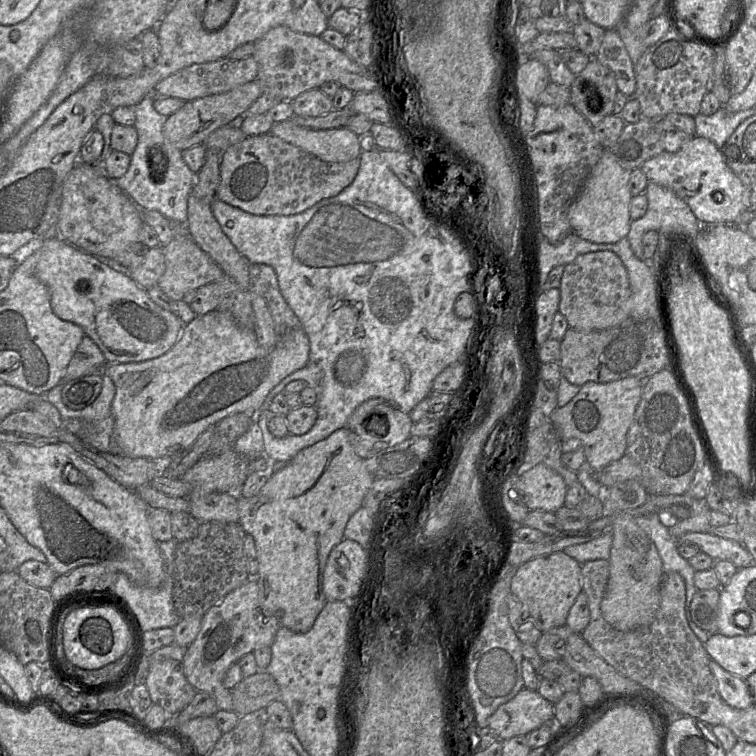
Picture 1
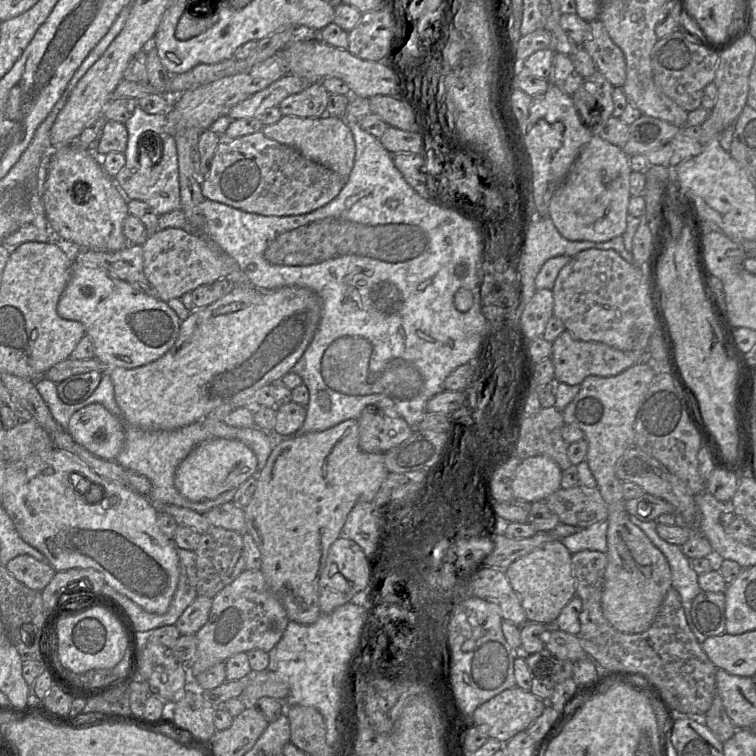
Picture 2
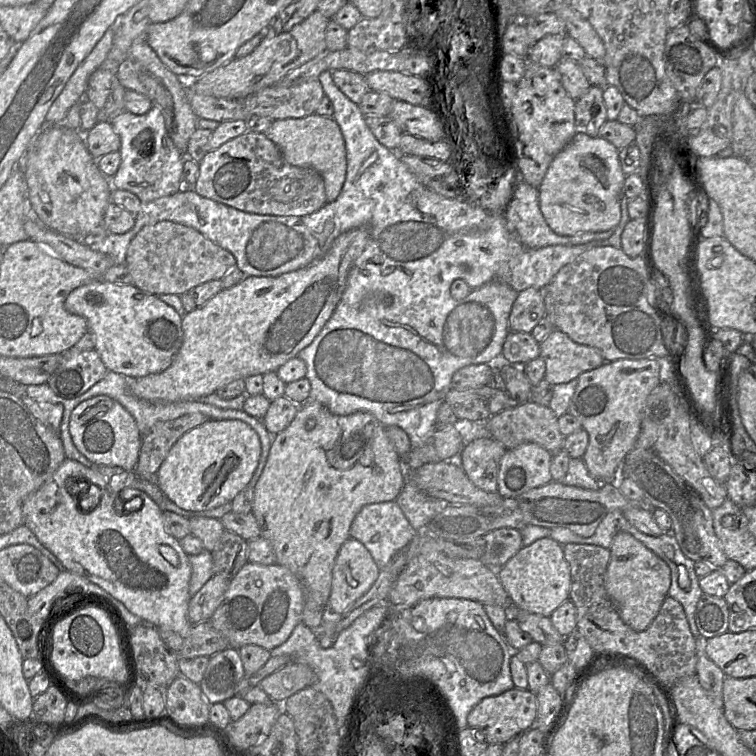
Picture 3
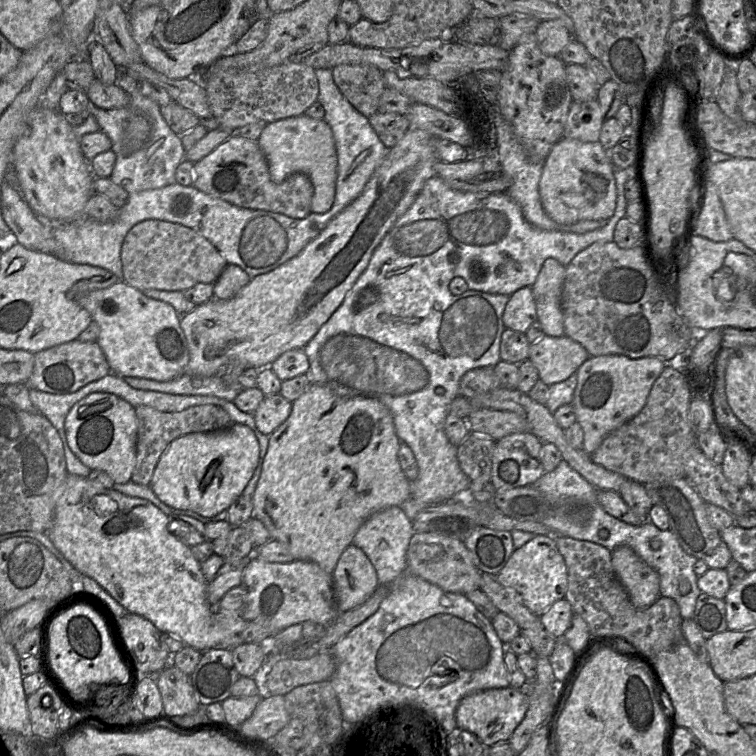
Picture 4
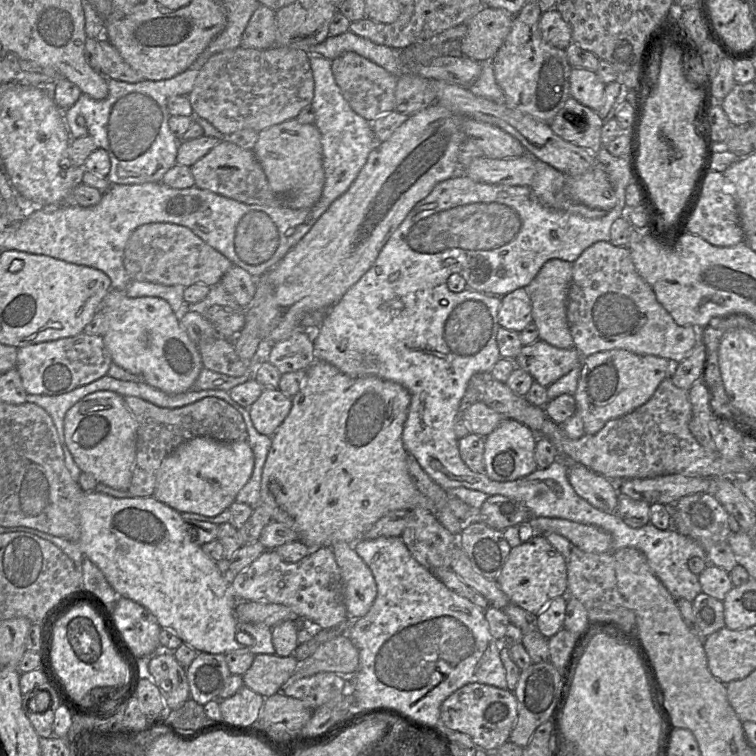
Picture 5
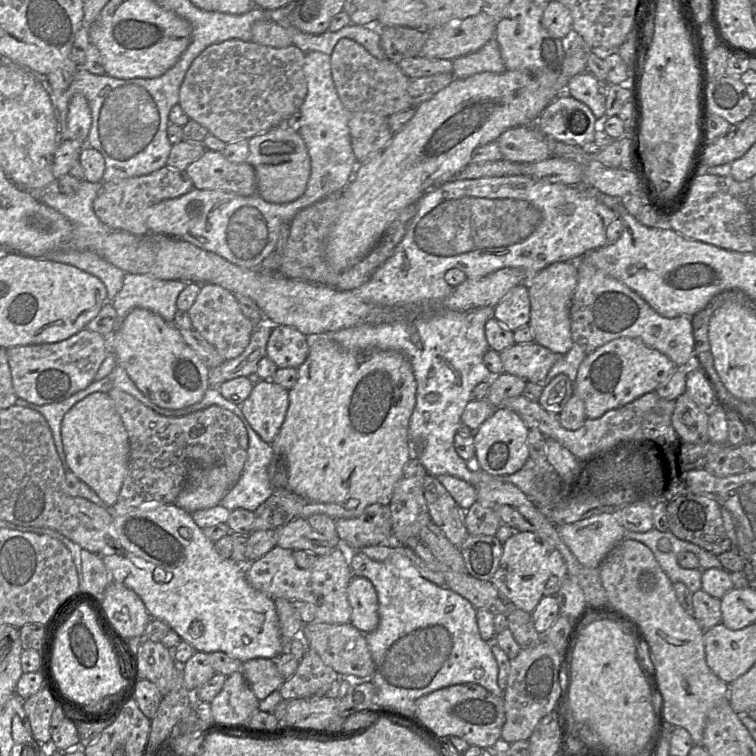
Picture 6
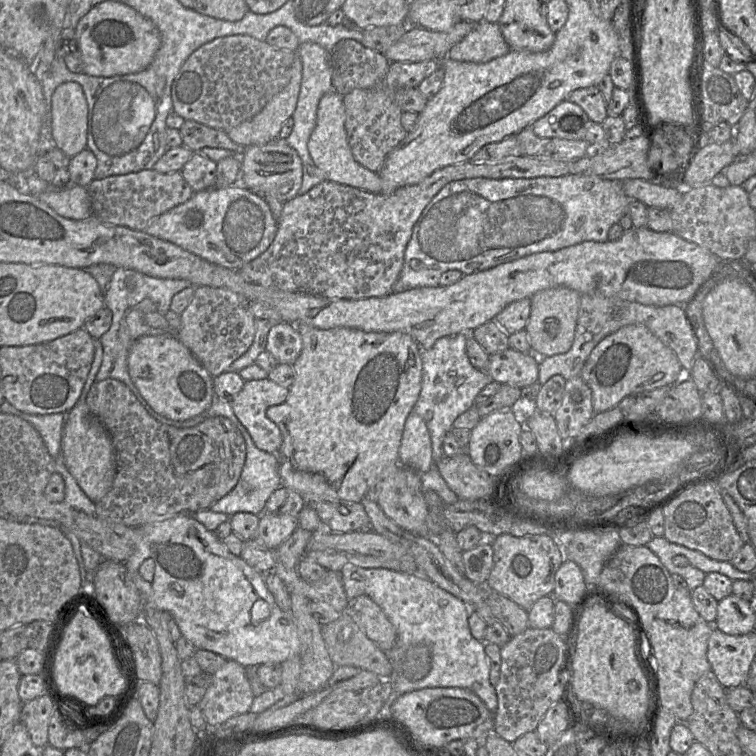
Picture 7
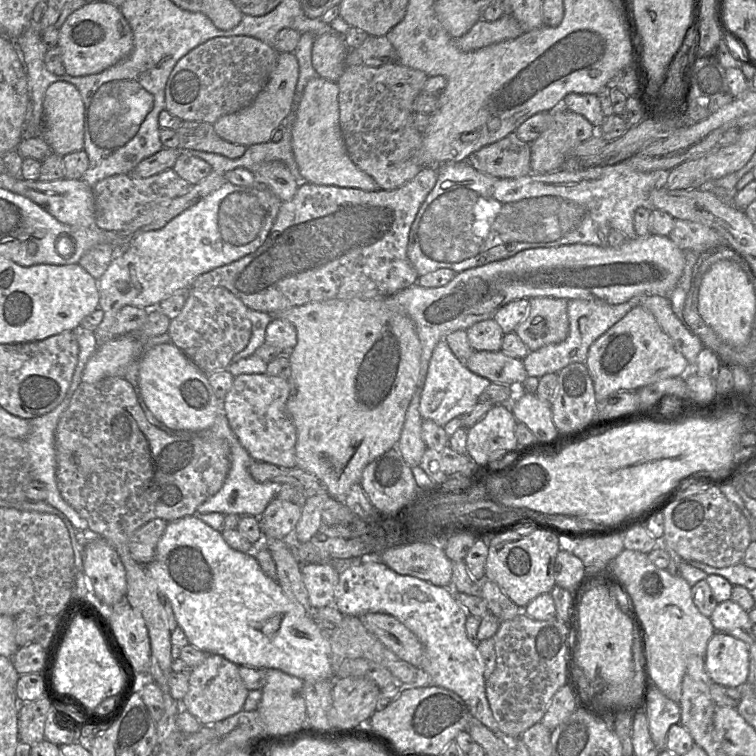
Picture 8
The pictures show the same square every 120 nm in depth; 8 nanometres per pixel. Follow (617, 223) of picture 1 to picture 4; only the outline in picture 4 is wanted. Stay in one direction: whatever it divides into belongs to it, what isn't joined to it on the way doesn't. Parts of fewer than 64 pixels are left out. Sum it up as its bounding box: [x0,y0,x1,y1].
[539,137,616,224]

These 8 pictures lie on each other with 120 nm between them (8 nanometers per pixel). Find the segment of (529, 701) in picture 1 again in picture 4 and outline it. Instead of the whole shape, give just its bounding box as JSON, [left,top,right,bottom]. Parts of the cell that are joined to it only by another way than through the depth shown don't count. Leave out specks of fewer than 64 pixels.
[455,686,529,747]

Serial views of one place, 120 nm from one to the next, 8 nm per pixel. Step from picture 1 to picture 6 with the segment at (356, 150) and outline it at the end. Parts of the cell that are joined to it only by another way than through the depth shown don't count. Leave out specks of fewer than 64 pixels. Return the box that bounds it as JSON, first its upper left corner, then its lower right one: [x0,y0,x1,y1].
[247,124,311,203]

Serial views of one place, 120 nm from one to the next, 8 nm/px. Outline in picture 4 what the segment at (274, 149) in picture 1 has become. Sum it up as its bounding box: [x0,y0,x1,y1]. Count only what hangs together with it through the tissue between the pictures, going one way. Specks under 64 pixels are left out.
[194,134,314,218]

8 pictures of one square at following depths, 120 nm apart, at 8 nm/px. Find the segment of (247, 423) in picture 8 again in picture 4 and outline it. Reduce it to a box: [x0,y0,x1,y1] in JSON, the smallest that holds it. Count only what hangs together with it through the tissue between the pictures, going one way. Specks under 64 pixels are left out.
[253,393,292,436]

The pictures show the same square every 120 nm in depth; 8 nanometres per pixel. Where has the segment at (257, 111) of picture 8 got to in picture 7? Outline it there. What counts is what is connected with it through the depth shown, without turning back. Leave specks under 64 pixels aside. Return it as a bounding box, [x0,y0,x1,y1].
[227,54,302,147]

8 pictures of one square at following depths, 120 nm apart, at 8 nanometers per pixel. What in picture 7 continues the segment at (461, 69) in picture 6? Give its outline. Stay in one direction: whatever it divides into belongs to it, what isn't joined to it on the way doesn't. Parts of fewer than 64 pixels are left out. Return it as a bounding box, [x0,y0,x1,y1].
[447,21,510,63]

